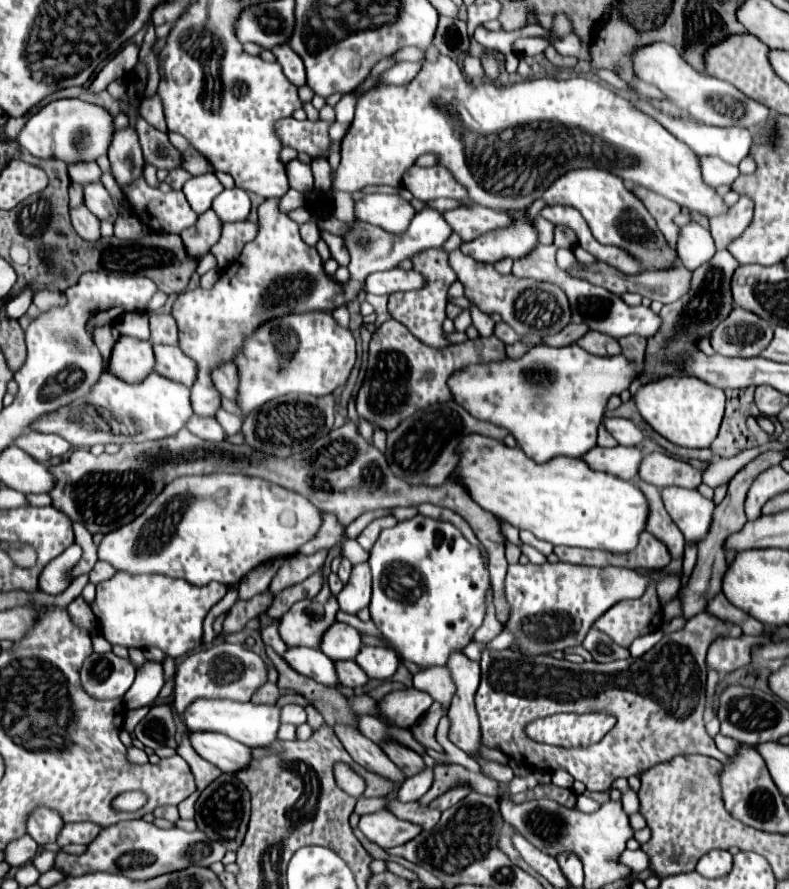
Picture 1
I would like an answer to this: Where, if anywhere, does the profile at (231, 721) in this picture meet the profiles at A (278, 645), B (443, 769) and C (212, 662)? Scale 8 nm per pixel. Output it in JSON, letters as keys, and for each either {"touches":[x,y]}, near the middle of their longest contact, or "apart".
{"A":"apart","B":"apart","C":{"touches":[213,698]}}

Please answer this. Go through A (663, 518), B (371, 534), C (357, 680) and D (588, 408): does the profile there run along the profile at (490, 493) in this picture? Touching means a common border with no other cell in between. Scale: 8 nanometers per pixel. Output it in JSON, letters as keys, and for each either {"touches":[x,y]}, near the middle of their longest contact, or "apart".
{"A":{"touches":[648,501]},"B":"apart","C":"apart","D":{"touches":[548,460]}}

